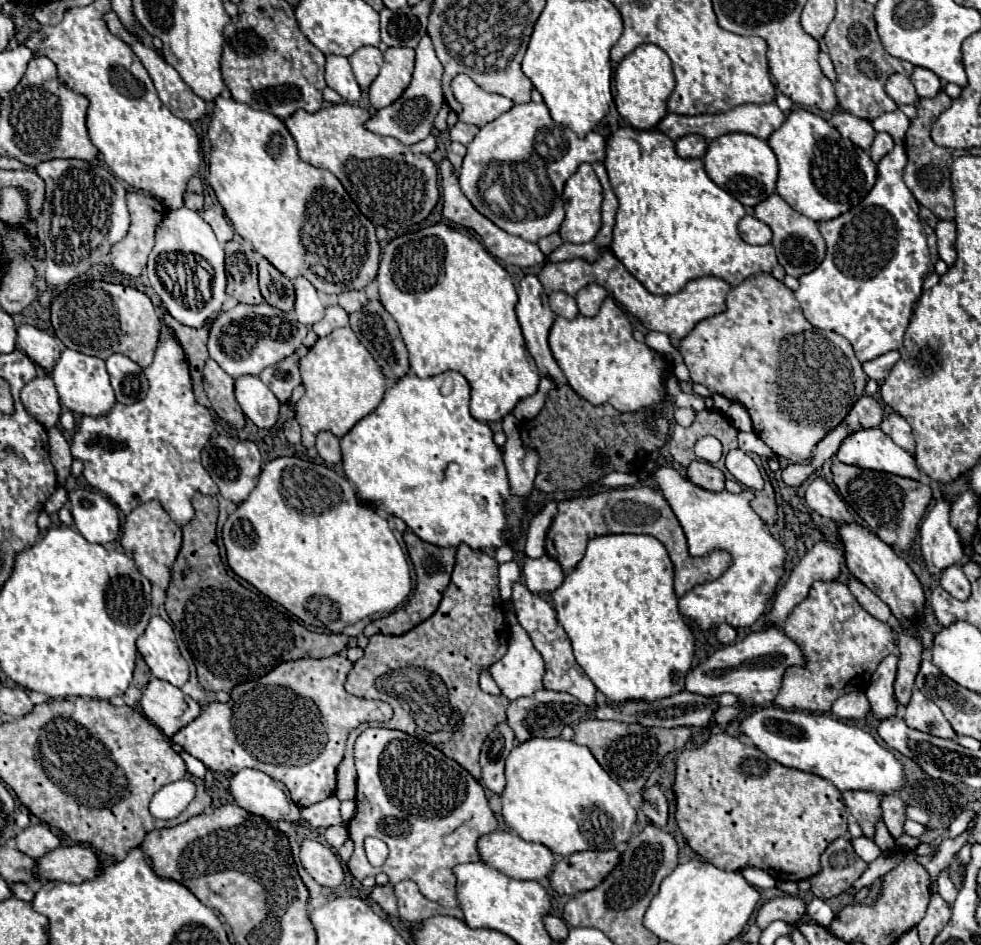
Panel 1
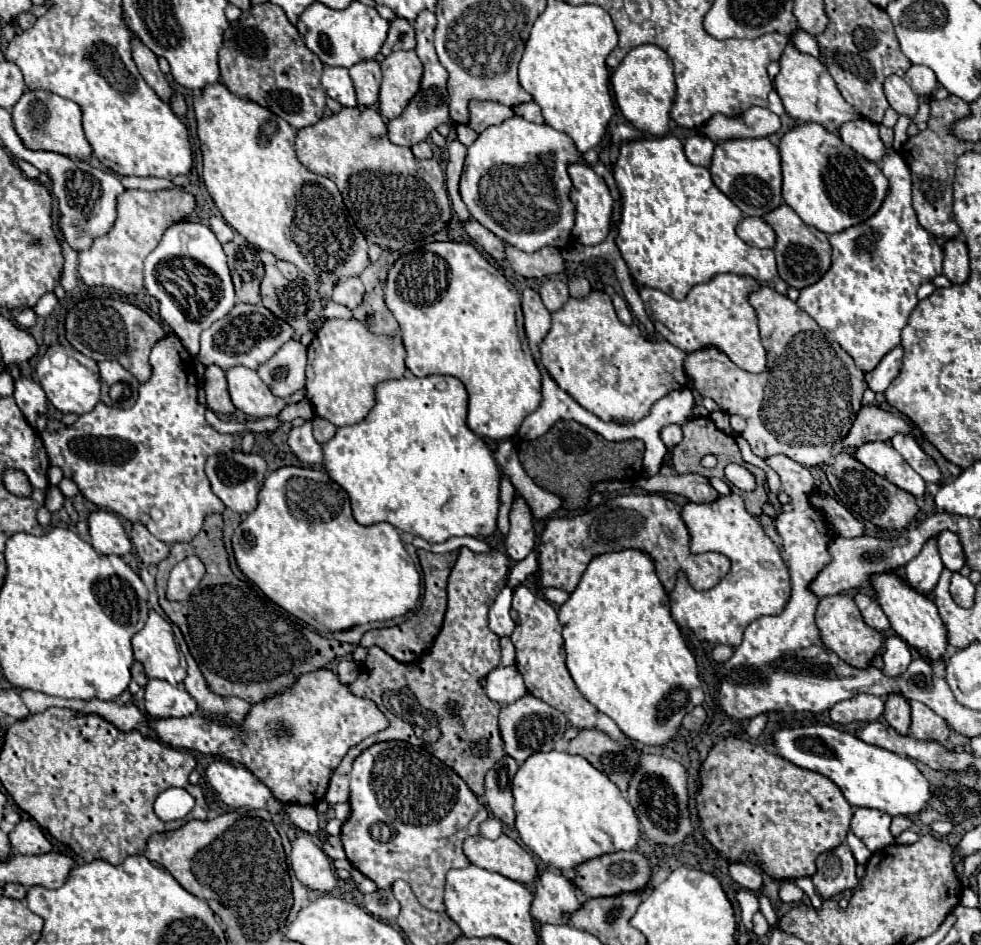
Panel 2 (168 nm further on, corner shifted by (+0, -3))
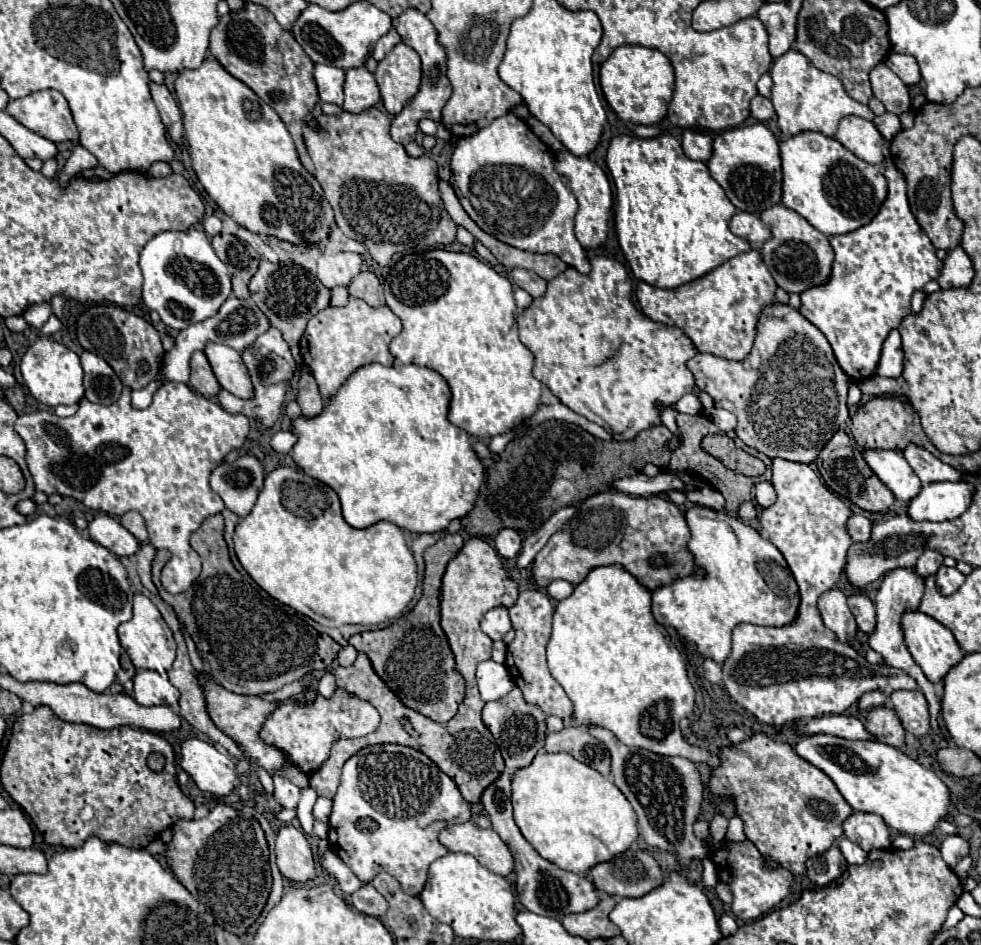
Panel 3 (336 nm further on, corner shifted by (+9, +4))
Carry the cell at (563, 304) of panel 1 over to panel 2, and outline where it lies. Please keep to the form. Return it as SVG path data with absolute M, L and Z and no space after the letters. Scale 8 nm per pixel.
M545 280L539 288L539 296L541 296L545 308L549 312L555 312L567 302L569 290L567 290L567 284L561 280Z

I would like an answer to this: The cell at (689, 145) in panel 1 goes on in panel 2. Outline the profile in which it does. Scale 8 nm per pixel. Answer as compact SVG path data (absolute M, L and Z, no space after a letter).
M693 134L685 142L685 156L687 156L687 160L691 160L691 164L699 164L699 166L709 168L713 148L715 148L715 144L711 138L707 138L705 134Z

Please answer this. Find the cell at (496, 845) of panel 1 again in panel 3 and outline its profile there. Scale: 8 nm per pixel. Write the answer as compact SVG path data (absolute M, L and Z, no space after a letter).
M472 821L442 829L440 843L452 853L468 853L476 857L480 865L498 875L506 877L514 871L514 857L498 833L492 829L478 829Z

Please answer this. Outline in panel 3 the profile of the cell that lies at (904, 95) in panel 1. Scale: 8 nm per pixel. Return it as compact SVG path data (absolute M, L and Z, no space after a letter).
M880 63L870 71L870 83L874 97L878 97L890 113L902 115L910 111L908 87L890 67L886 67L886 63Z

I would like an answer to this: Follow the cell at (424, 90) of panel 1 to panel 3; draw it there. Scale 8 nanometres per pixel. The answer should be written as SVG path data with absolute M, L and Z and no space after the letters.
M406 9L400 17L396 17L392 21L394 29L398 31L398 35L402 37L402 41L412 47L420 59L422 59L422 83L420 83L420 91L404 105L404 109L392 119L392 125L390 125L390 135L396 143L410 143L414 141L416 137L416 131L418 131L418 123L422 119L432 119L432 121L440 121L440 113L446 105L446 101L450 99L450 93L452 93L452 87L450 87L450 81L446 79L446 53L444 49L438 45L438 39L436 39L436 29L434 25L430 23L430 19L420 13L418 9Z

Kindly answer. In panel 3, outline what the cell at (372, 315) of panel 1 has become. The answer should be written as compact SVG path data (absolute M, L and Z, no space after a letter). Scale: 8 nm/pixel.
M362 271L358 273L358 277L352 279L348 293L352 297L358 297L362 301L366 301L370 307L378 307L382 305L382 295L380 295L380 281L372 271Z

